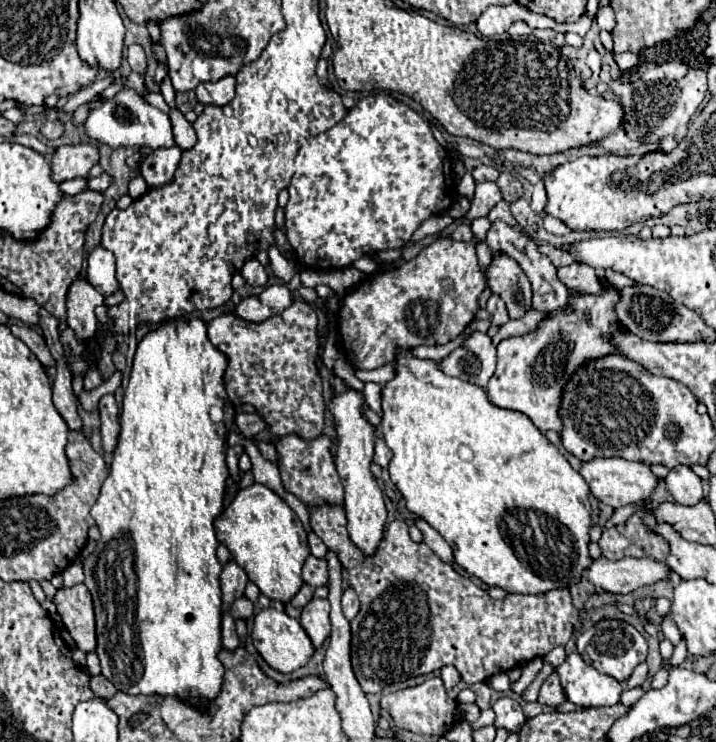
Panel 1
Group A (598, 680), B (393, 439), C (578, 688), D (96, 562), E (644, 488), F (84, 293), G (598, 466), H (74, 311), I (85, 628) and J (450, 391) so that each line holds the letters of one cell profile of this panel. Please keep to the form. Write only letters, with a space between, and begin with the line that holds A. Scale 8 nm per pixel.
A C
B J
D
E G
F H
I

